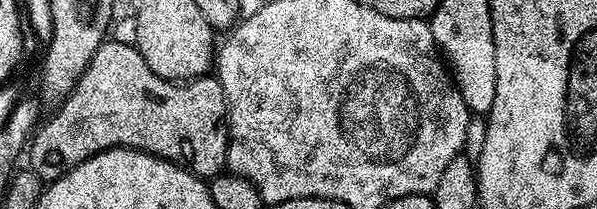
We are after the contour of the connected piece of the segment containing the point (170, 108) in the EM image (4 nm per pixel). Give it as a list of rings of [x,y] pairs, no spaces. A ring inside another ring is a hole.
[[[105,40],[97,48],[97,52],[93,52],[93,60],[89,60],[85,72],[79,77],[71,93],[58,106],[59,111],[36,129],[25,154],[26,165],[37,172],[37,176],[41,176],[45,184],[56,182],[61,176],[77,168],[77,164],[106,150],[115,150],[118,146],[124,146],[127,150],[144,150],[146,154],[175,162],[178,166],[184,166],[190,174],[196,174],[204,180],[224,173],[229,127],[227,101],[218,77],[204,76],[171,82],[168,78],[157,76],[157,72],[153,72],[153,68],[145,64],[135,45]]]

